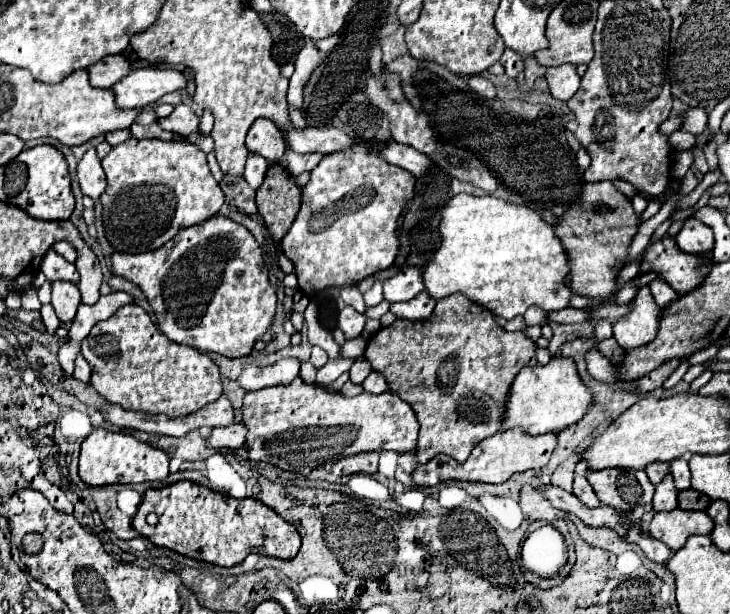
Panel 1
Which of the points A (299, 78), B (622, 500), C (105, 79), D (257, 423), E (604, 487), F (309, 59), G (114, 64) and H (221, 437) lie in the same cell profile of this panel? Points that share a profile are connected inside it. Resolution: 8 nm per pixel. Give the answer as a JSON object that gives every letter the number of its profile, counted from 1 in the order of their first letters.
{"A":1,"B":2,"C":3,"D":4,"E":2,"F":1,"G":3,"H":5}

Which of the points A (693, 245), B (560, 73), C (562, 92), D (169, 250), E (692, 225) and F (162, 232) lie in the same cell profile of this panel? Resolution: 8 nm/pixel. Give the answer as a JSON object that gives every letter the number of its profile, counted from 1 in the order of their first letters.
{"A":1,"B":2,"C":2,"D":3,"E":1,"F":4}

